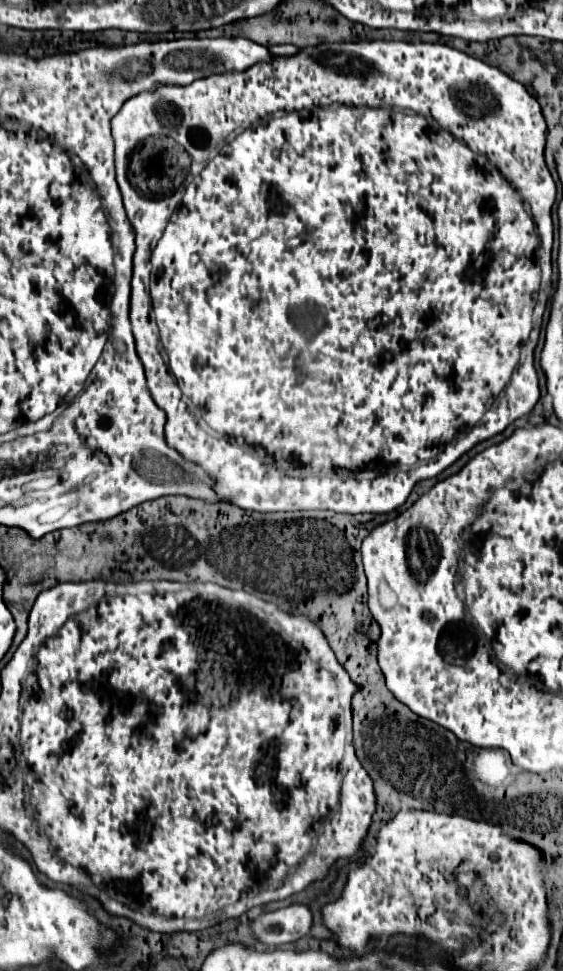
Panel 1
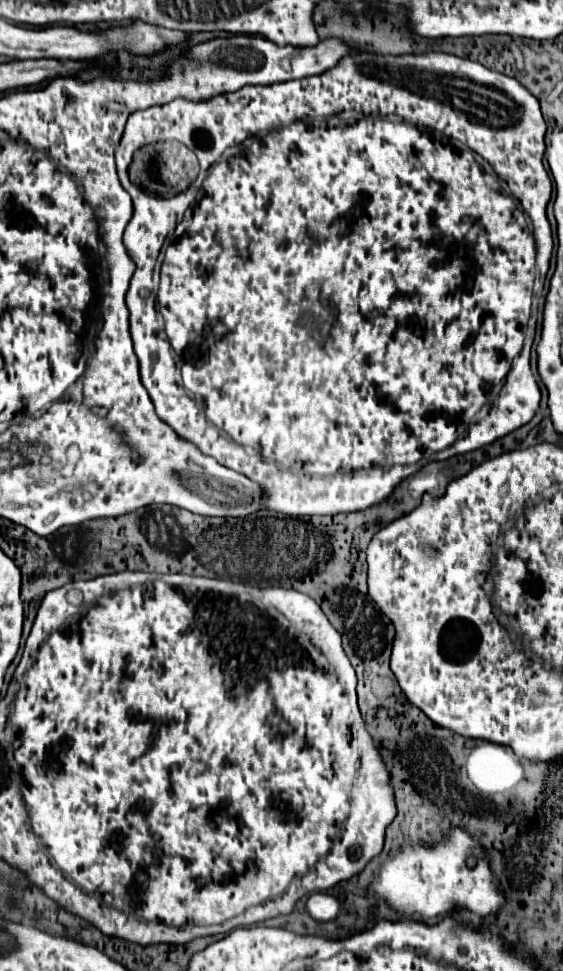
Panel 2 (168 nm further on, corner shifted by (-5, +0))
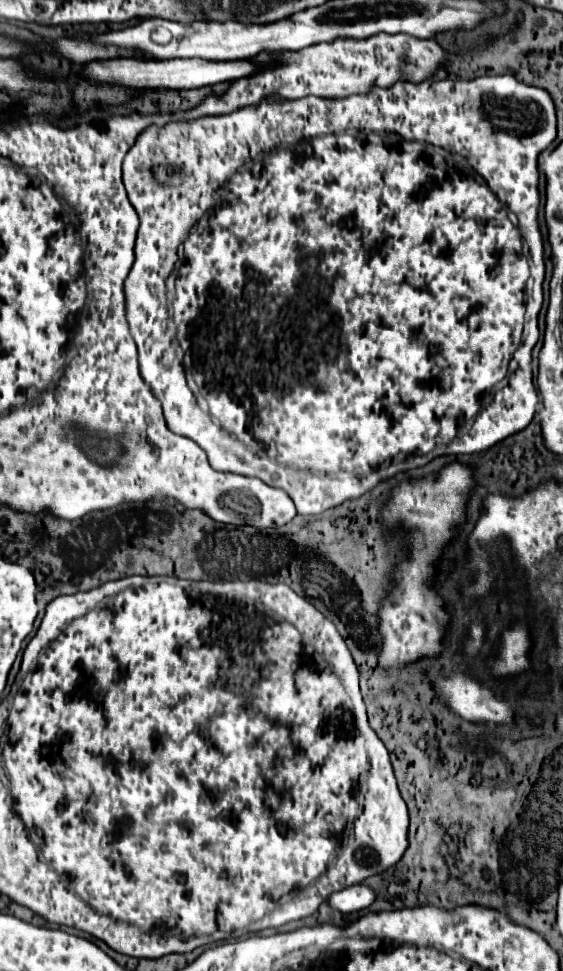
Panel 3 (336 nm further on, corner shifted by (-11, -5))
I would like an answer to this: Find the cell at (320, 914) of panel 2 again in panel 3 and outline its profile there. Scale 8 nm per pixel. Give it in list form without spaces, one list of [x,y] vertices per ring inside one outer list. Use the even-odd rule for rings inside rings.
[[[356,884],[356,886],[348,886],[340,892],[334,892],[330,896],[330,906],[340,910],[342,914],[350,914],[350,912],[358,912],[362,908],[368,908],[374,902],[376,892],[366,886],[366,884]]]

